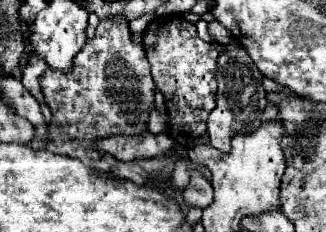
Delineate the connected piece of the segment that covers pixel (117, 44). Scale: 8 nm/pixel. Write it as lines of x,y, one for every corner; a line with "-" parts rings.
122,16
100,20
96,36
86,40
76,54
72,70
58,72
46,66
40,76
40,88
44,102
52,110
50,142
46,148
78,158
98,172
110,172
118,160
112,154
98,152
96,142
114,134
140,134
148,126
148,112
154,104
154,80
146,52
130,42
128,20

